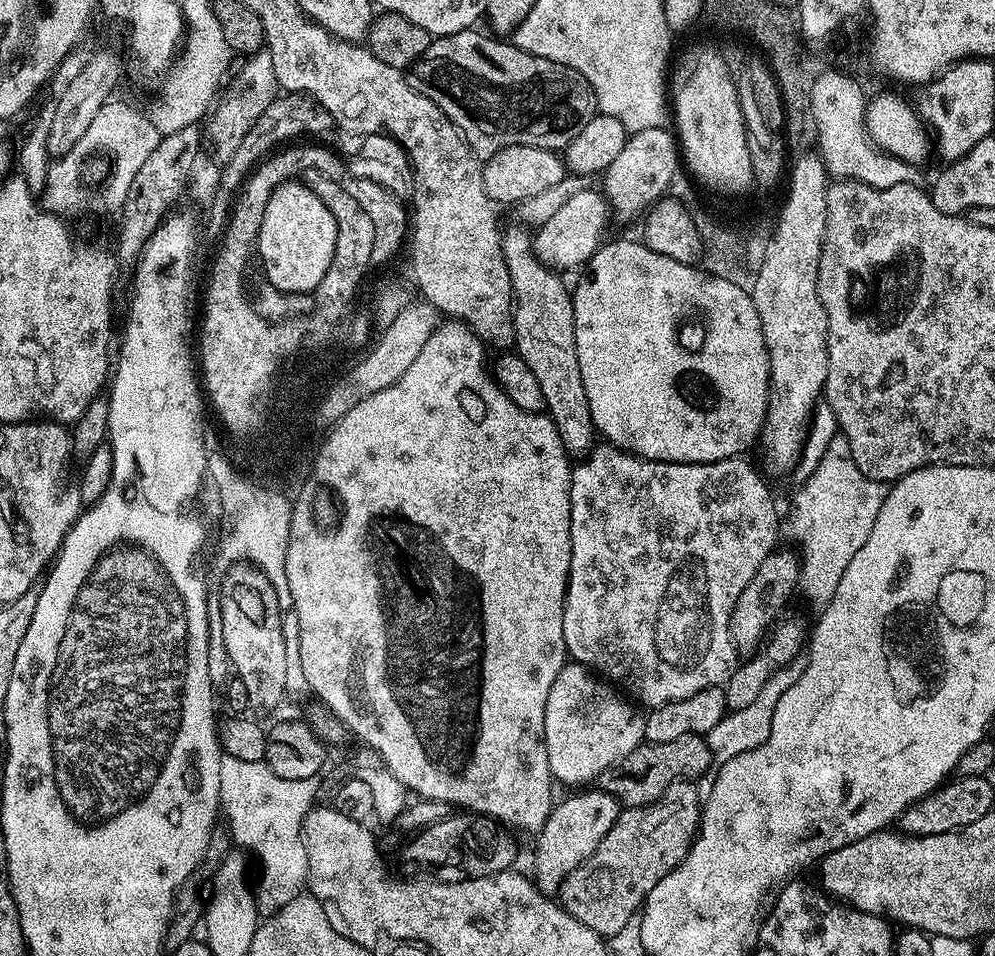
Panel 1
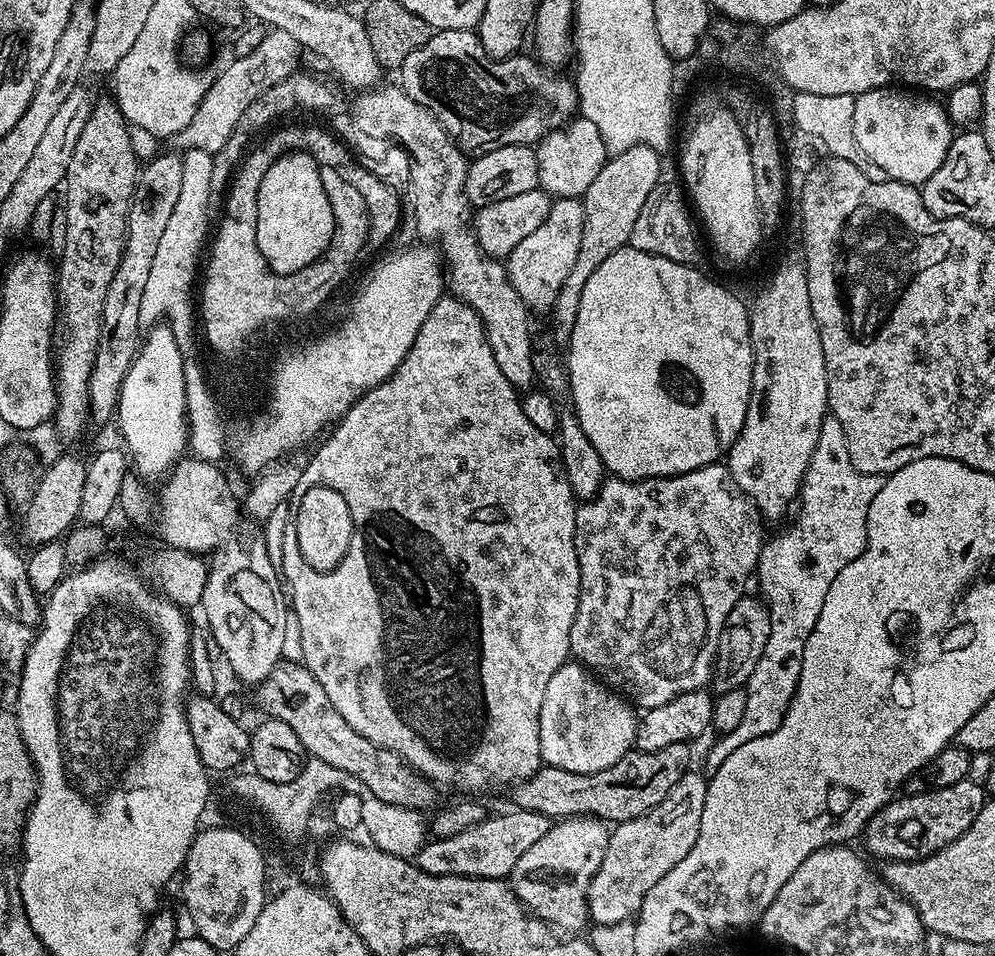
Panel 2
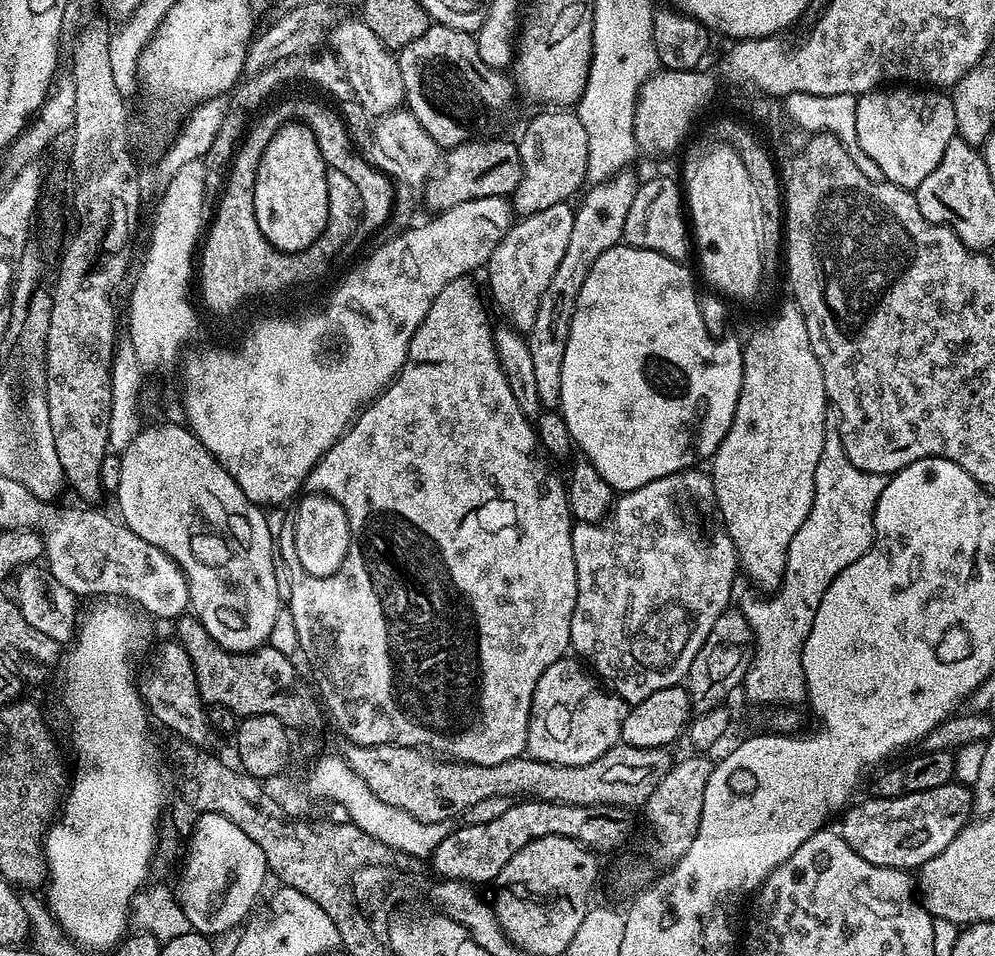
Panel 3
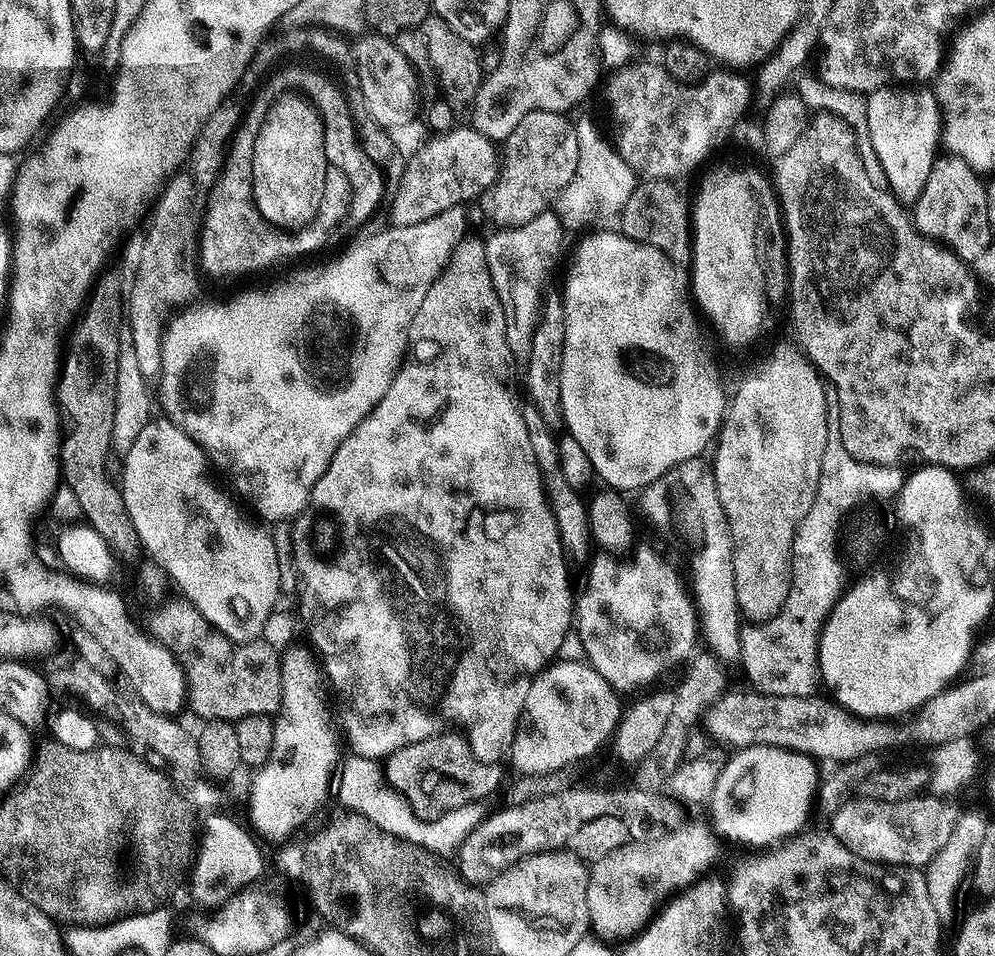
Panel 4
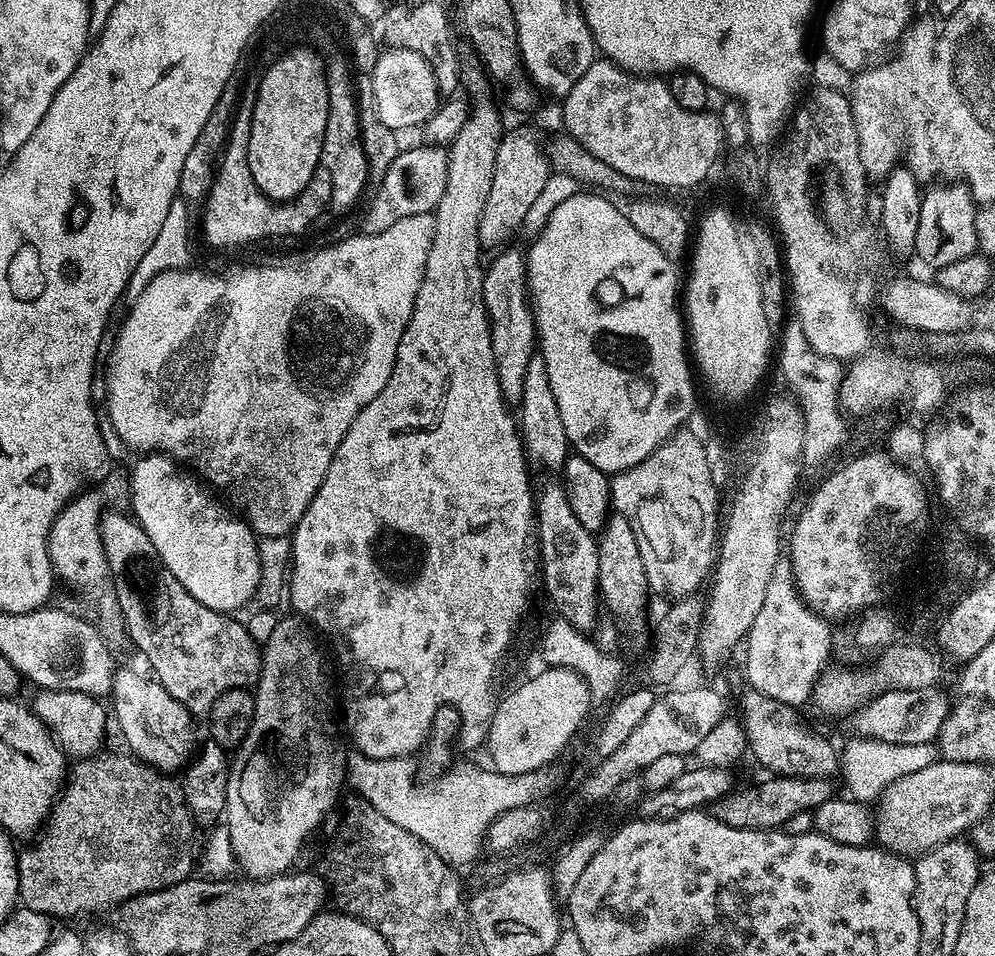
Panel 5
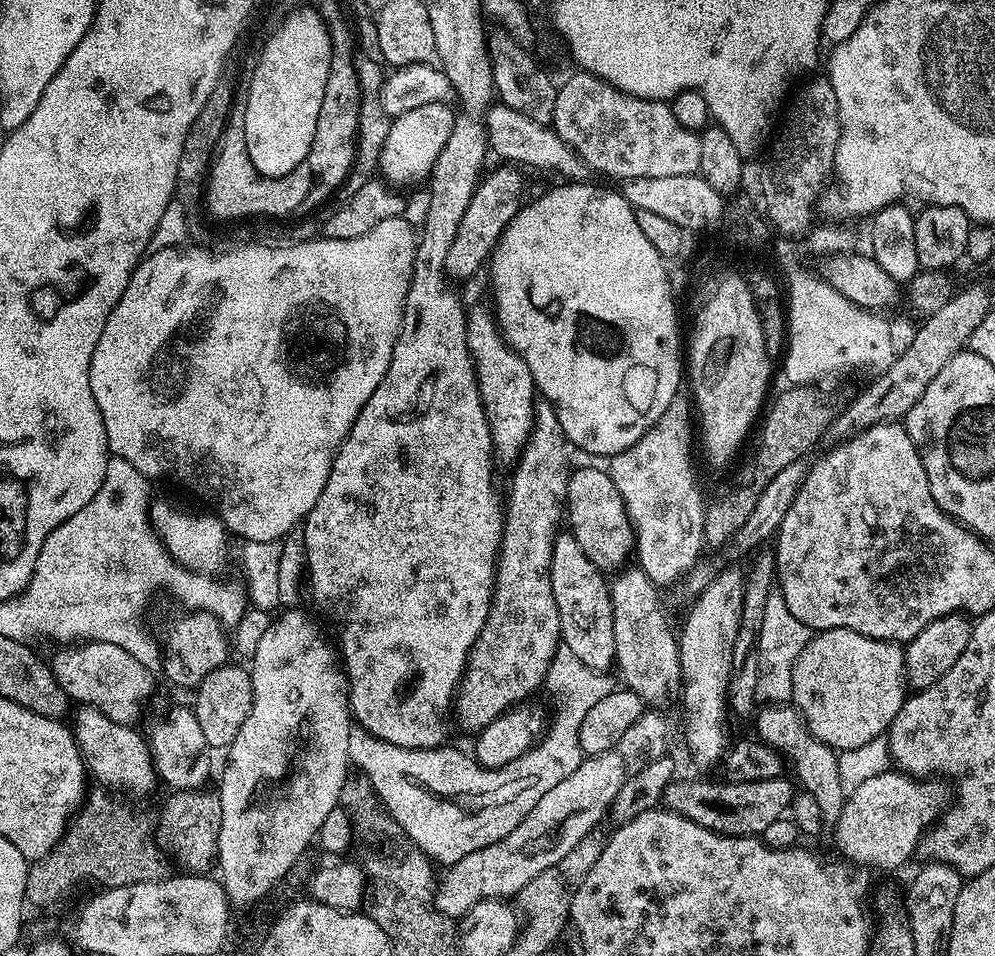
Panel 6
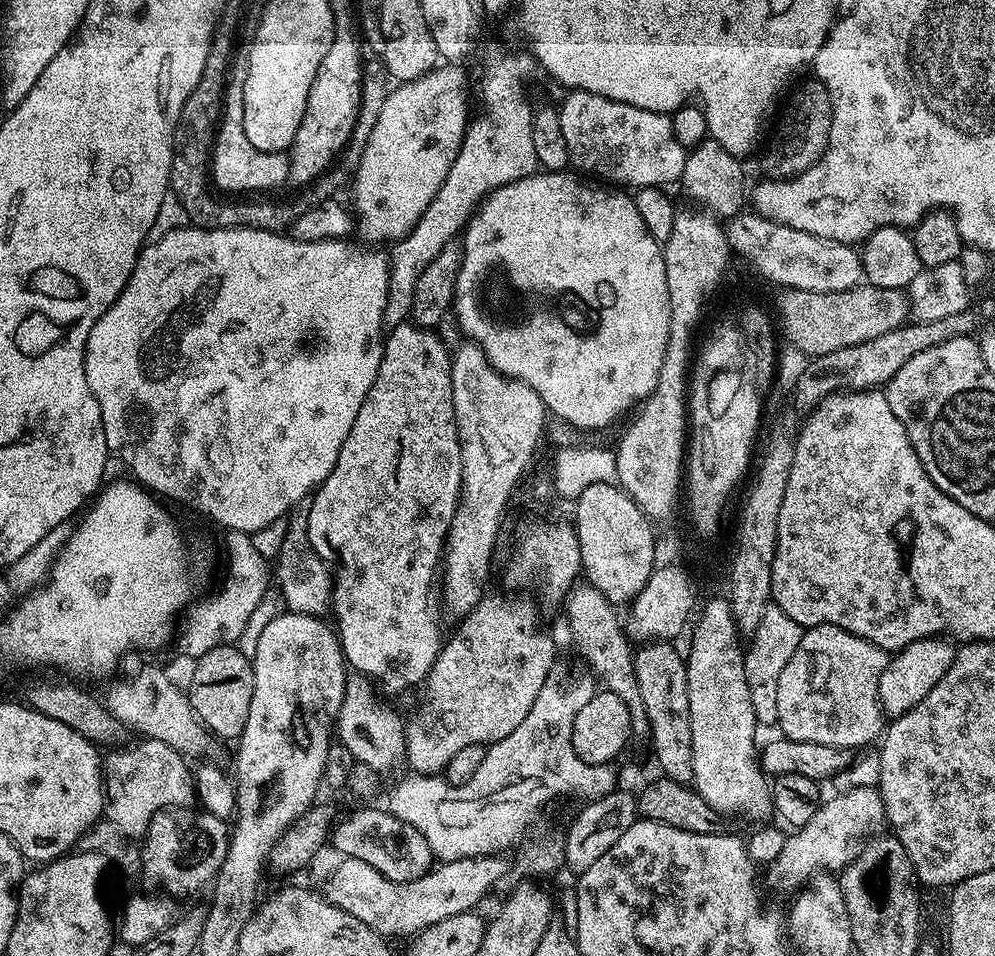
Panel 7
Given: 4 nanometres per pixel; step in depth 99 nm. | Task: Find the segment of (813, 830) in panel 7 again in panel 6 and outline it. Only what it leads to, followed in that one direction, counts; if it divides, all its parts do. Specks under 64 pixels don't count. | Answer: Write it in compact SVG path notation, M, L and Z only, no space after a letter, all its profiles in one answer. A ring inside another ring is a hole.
M887 770L867 779L846 796L834 829L839 855L869 870L900 868L917 855L920 839L942 815L940 788L935 779Z

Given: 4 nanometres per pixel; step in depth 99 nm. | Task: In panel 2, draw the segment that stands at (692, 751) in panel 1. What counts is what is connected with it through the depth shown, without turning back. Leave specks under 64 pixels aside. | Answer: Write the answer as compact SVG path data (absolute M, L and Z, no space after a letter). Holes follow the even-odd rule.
M687 743L666 746L662 750L650 750L641 752L631 750L626 755L615 762L612 766L606 766L604 770L597 773L575 773L571 770L552 768L549 766L540 767L533 776L526 777L519 781L511 789L512 800L517 809L525 808L531 812L541 812L543 816L549 818L571 818L574 816L594 816L605 822L619 822L621 820L633 820L642 814L646 814L670 790L682 779L685 772L689 771Z

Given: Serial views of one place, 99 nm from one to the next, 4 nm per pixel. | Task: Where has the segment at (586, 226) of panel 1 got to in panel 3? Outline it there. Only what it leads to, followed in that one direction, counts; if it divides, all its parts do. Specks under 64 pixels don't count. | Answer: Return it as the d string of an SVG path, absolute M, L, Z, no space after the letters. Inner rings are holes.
M561 202L517 219L489 258L486 265L488 284L501 310L512 319L509 320L511 327L527 330L534 318L538 318L538 302L542 302L542 294L546 294L546 286L550 286L558 262L562 262L566 246L570 246L570 230L574 230L575 217L573 205Z

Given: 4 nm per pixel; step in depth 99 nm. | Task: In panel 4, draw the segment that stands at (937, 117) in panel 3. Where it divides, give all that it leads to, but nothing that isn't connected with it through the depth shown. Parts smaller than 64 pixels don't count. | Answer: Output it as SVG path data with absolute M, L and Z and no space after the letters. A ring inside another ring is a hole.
M896 84L884 85L876 88L867 95L867 126L870 129L871 141L874 150L878 151L879 162L886 171L888 190L903 206L915 205L921 196L922 187L926 186L938 145L942 136L942 121L940 107L937 104L935 93L931 90L910 90L908 86Z

